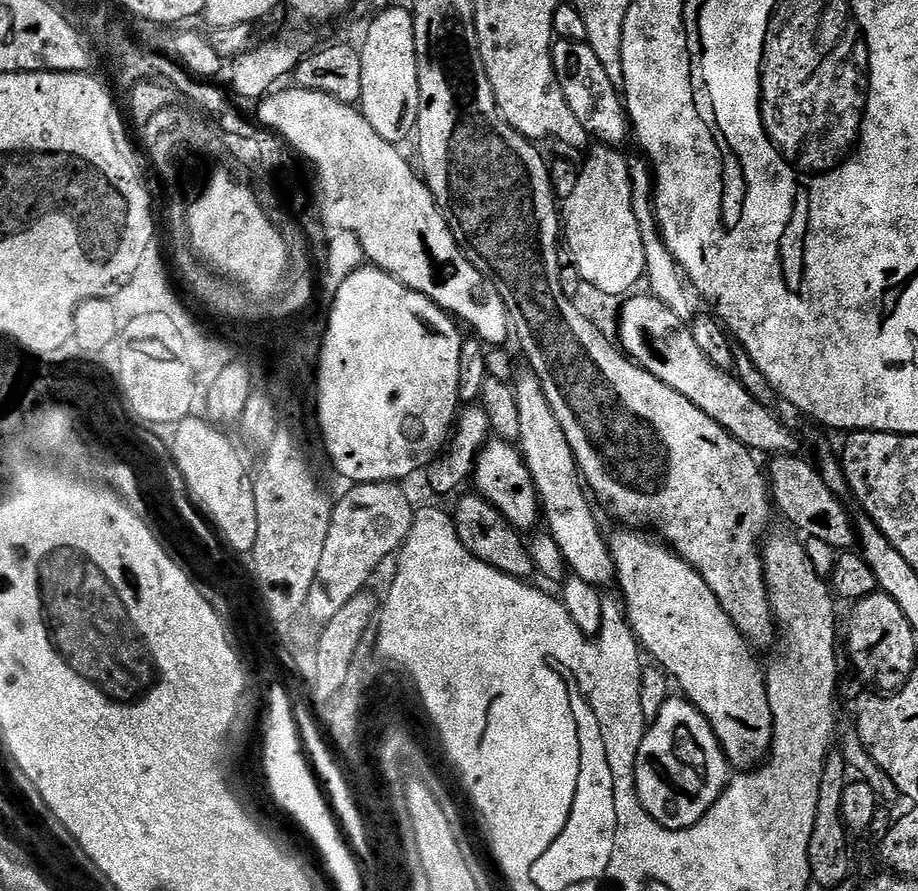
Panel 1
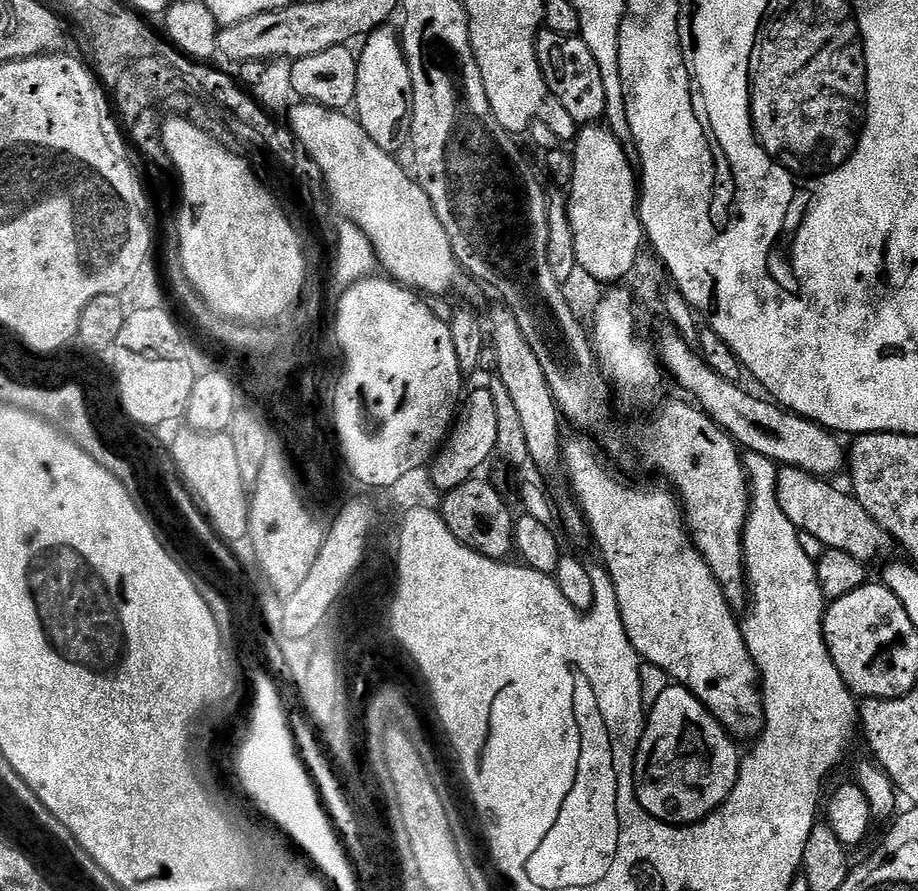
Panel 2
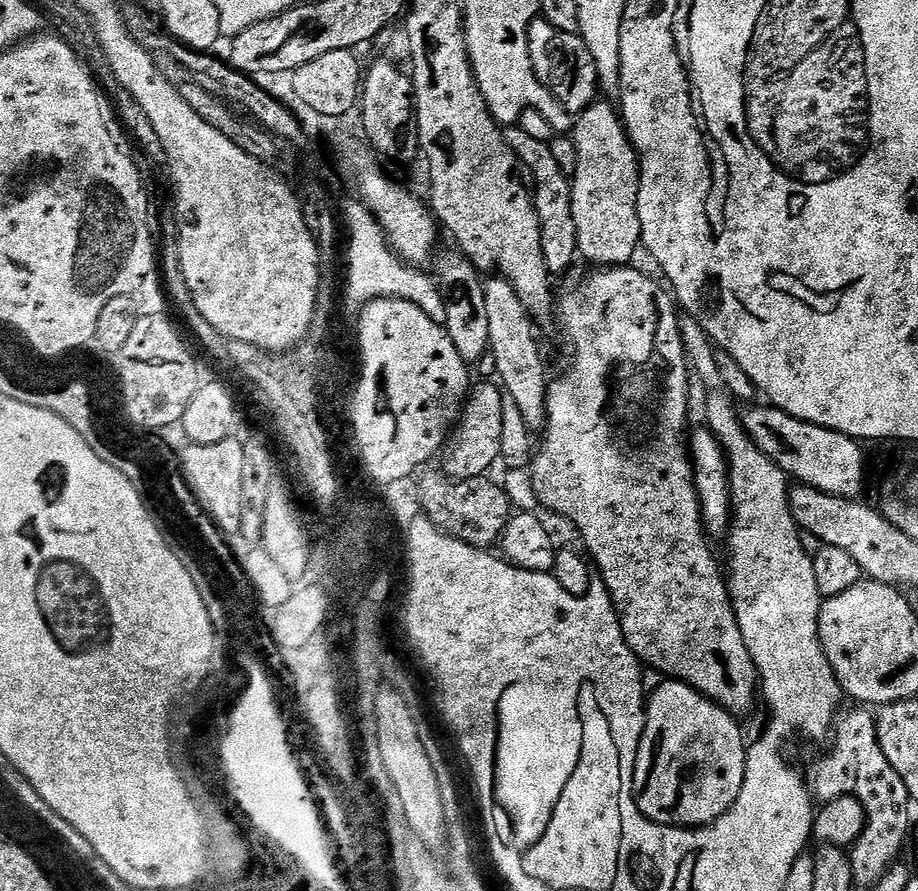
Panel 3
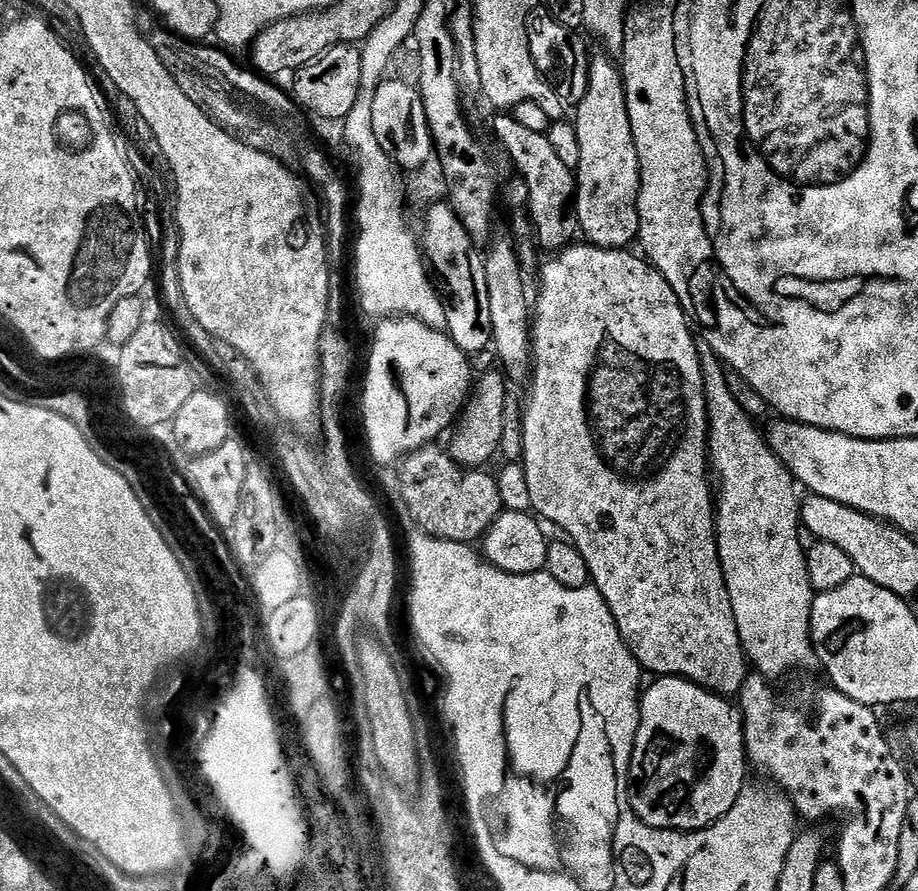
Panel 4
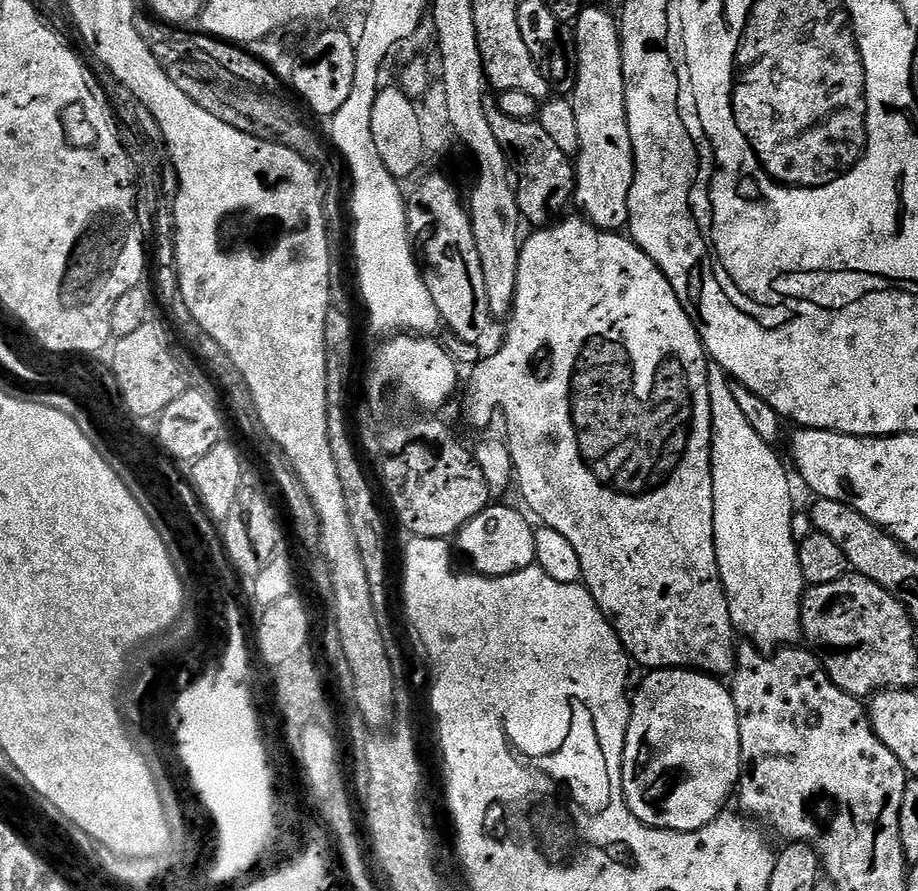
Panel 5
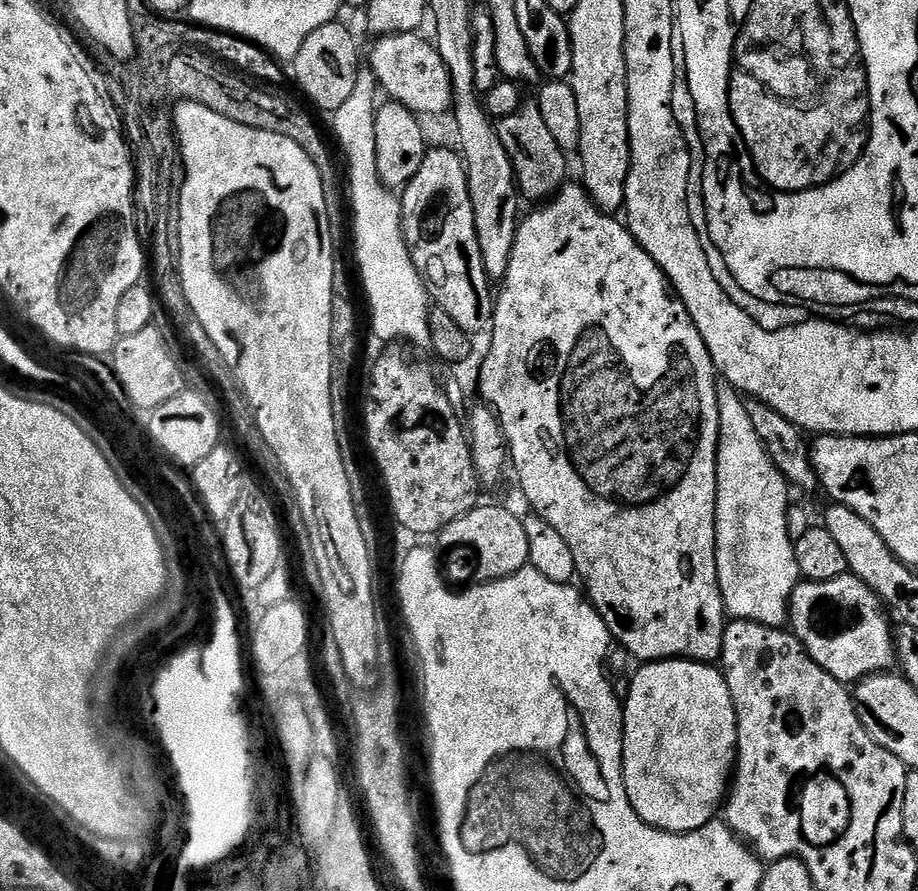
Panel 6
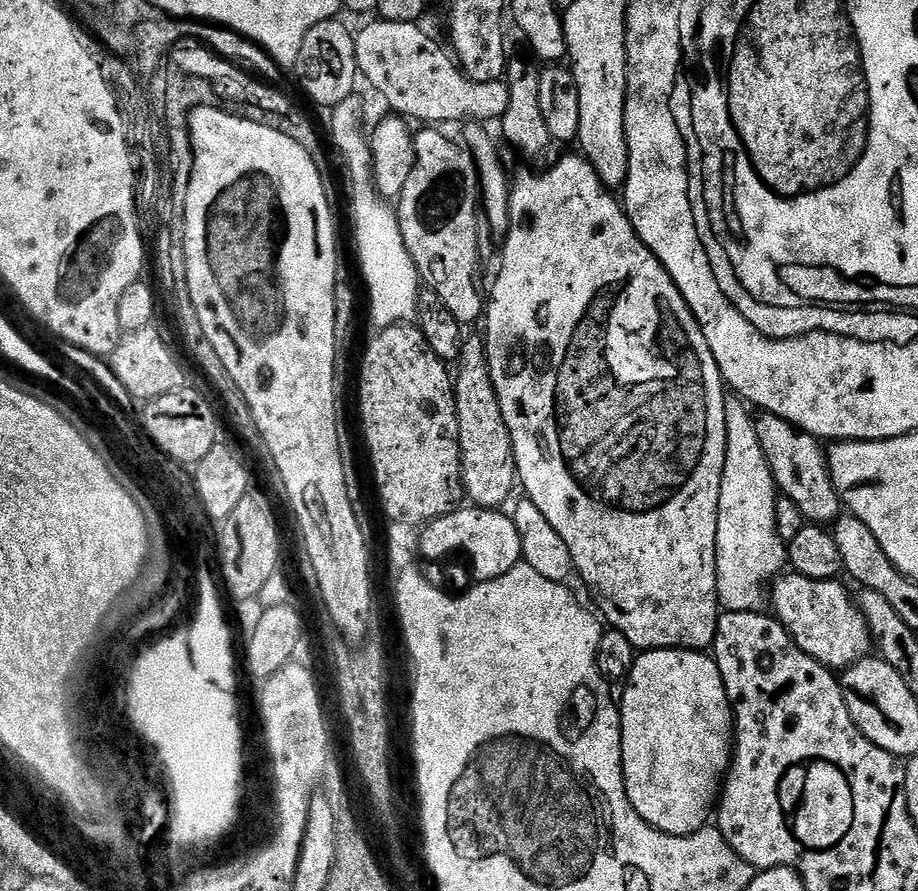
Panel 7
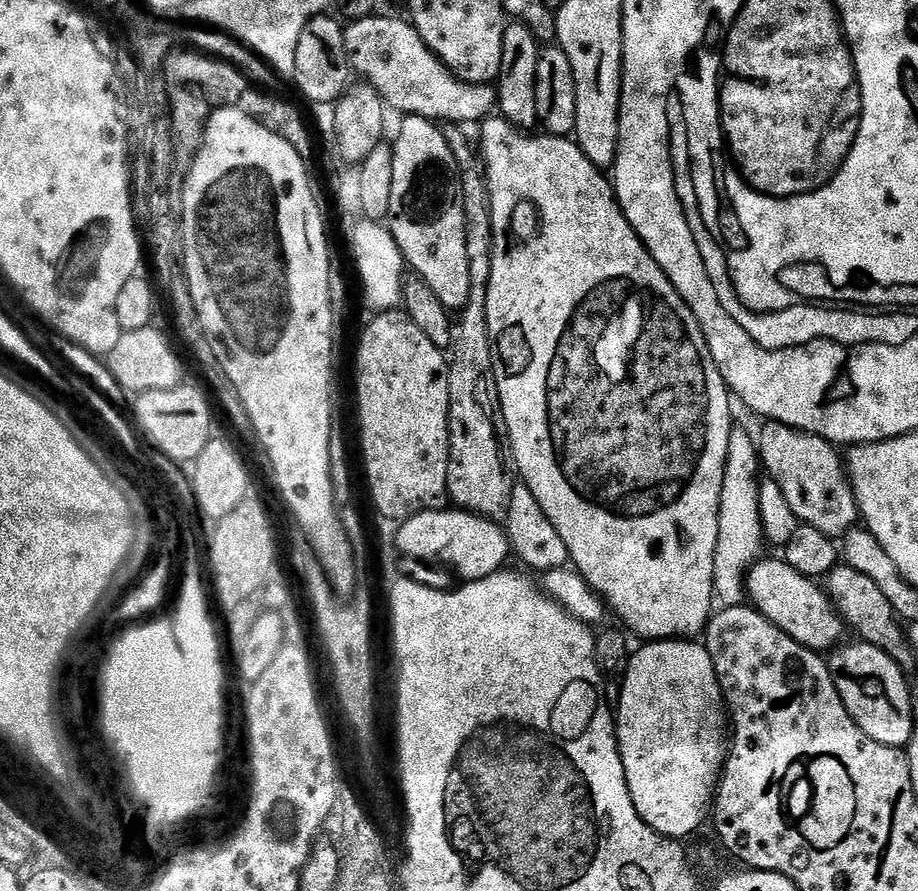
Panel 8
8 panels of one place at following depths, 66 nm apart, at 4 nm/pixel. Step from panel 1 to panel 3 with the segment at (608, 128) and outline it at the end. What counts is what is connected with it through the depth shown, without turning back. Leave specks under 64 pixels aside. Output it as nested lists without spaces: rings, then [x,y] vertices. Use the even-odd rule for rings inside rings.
[[[537,18],[528,27],[528,45],[530,62],[538,82],[542,82],[542,86],[559,102],[565,113],[579,114],[597,103],[600,92],[598,70],[594,66],[594,58],[590,58],[590,50],[586,50],[586,42],[582,42],[579,34],[554,30],[550,22]]]

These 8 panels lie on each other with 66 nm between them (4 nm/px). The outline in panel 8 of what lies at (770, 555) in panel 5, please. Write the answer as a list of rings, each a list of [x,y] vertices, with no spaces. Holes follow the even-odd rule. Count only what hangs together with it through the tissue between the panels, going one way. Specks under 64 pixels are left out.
[[[733,427],[722,482],[718,546],[714,558],[714,586],[716,587],[714,596],[724,606],[745,603],[746,573],[751,565],[765,555],[766,541],[760,517],[760,486],[758,483],[761,472],[760,450],[753,433],[751,436],[744,428]]]

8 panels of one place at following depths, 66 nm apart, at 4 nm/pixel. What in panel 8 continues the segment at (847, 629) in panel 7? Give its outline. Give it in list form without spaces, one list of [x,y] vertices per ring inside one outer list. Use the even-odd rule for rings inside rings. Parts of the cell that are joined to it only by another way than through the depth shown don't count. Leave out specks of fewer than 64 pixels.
[[[761,558],[746,573],[746,596],[760,612],[790,639],[821,654],[835,649],[846,633],[844,619],[836,611],[827,592],[813,577],[798,574],[784,559]],[[840,640],[840,641],[839,641]],[[828,648],[828,649],[827,649]]]

